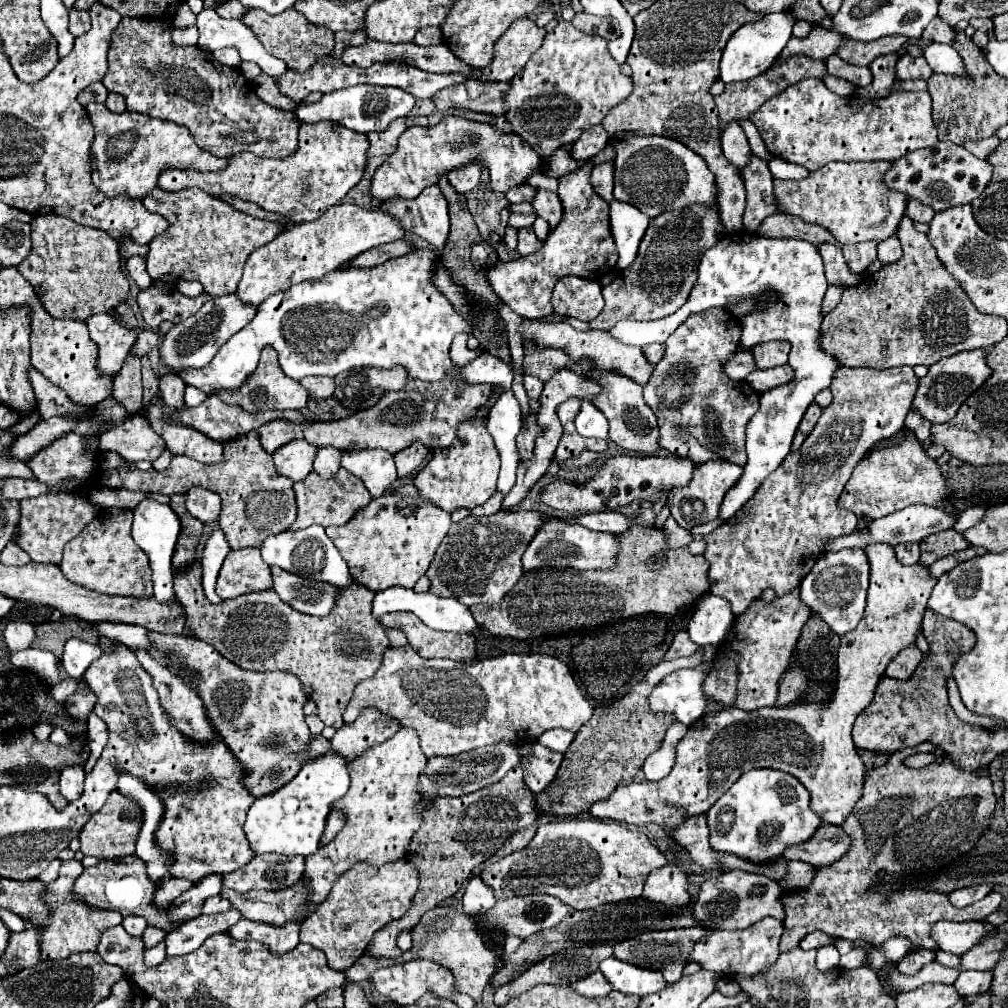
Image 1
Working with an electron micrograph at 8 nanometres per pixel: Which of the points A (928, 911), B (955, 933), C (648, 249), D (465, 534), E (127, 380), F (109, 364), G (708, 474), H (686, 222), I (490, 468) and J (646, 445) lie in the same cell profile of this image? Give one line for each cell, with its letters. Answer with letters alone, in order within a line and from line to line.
A
B
C H
D
E
F
G
I
J

